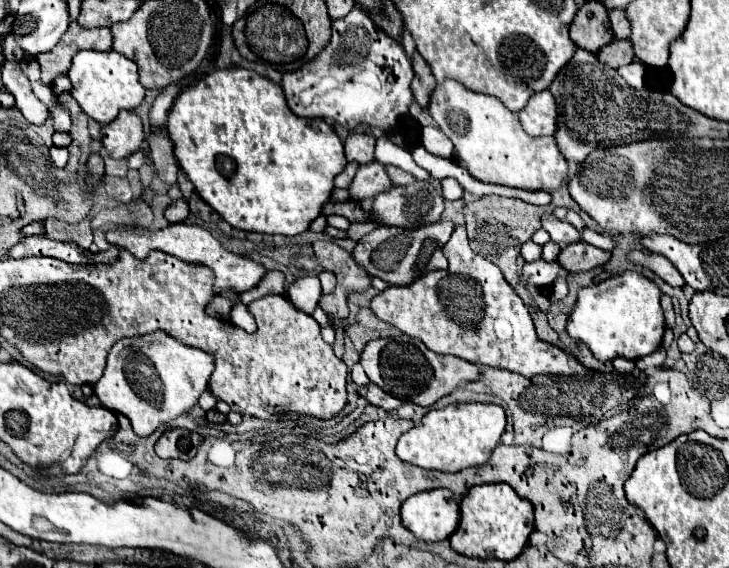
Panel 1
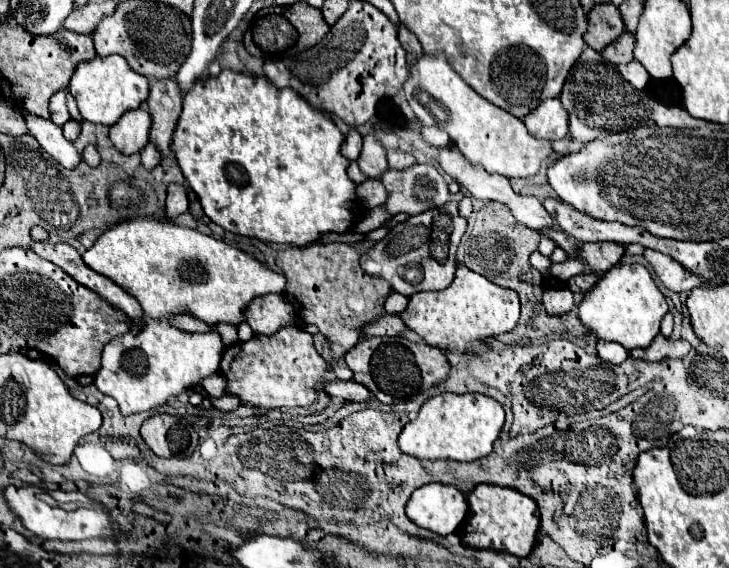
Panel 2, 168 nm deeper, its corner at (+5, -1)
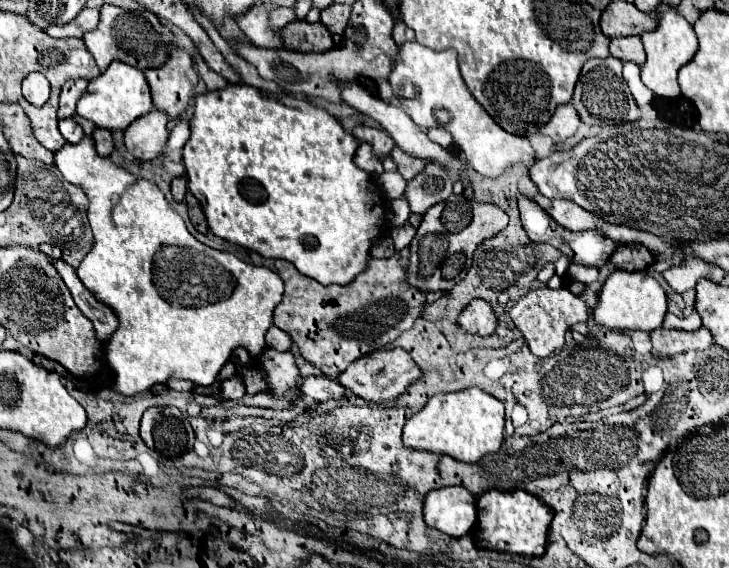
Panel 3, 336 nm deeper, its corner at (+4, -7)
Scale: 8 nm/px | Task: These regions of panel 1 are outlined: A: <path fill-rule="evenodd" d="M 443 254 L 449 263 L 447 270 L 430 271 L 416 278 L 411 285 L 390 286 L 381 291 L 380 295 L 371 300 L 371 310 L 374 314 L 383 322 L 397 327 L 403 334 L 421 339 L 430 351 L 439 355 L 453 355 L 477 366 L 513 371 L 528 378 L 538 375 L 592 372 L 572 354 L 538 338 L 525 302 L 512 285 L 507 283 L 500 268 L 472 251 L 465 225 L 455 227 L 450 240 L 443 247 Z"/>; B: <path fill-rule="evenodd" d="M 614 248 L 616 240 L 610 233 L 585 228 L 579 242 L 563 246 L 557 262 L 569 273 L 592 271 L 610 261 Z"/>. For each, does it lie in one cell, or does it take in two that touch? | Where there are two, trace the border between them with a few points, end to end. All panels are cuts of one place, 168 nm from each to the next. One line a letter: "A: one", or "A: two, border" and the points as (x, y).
A: one
B: two, border (581, 240), (596, 246), (610, 251)

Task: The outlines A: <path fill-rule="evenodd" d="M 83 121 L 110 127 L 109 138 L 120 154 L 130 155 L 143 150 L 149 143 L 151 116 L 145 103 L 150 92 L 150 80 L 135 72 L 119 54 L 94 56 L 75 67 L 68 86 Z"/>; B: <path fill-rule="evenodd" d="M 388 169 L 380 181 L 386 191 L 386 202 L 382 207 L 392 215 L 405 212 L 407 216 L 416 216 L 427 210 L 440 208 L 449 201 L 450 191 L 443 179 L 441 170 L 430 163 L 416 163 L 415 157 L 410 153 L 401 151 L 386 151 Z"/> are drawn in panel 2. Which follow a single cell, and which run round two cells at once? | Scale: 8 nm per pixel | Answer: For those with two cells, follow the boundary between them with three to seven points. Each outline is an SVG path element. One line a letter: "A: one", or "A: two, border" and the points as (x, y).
A: two, border (144, 106), (125, 111), (109, 126)
B: two, border (415, 163), (403, 170), (388, 169)

